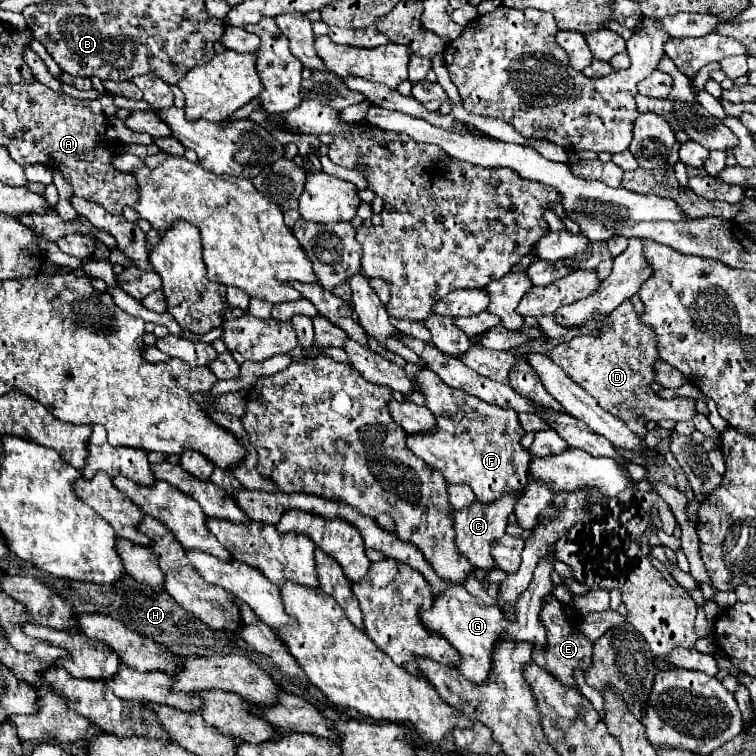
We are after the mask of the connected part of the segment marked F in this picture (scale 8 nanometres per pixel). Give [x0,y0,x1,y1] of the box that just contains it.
[407,370,531,504]

